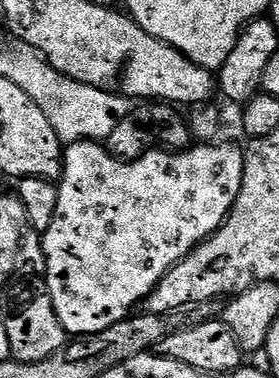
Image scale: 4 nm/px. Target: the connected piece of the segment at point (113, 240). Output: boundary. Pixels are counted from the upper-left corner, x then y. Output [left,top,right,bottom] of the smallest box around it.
[41,142,244,336]

